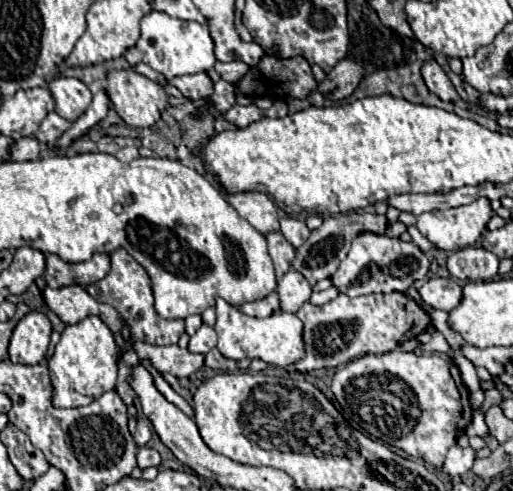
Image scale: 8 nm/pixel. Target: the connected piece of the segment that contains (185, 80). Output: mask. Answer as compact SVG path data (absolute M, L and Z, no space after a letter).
M196 73L196 75L182 75L170 79L168 84L178 87L184 97L188 99L204 99L212 95L212 81L206 73Z

